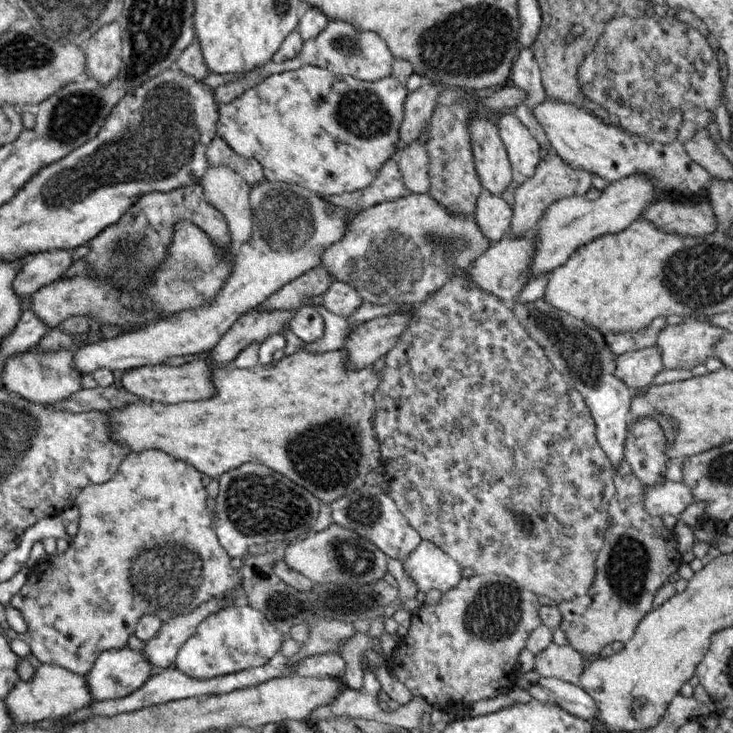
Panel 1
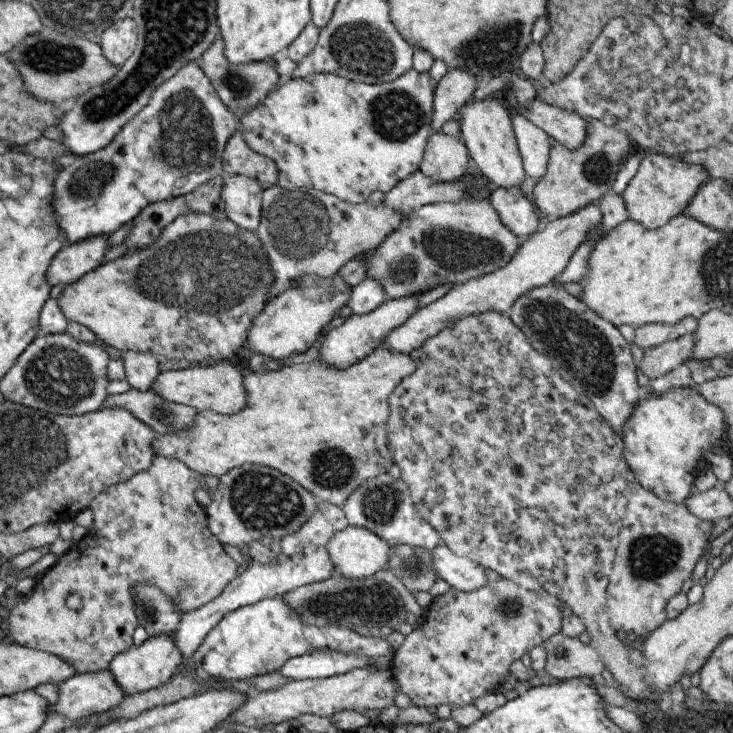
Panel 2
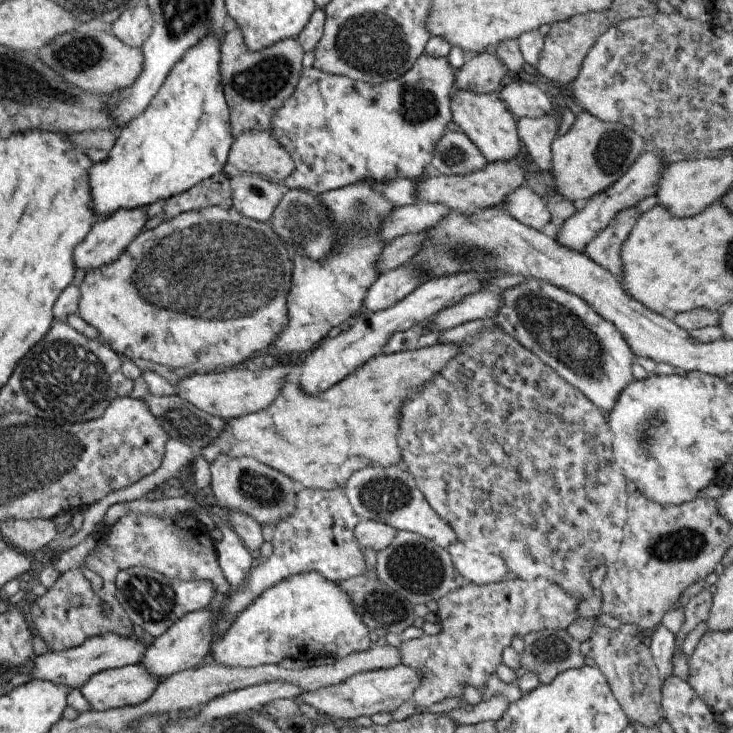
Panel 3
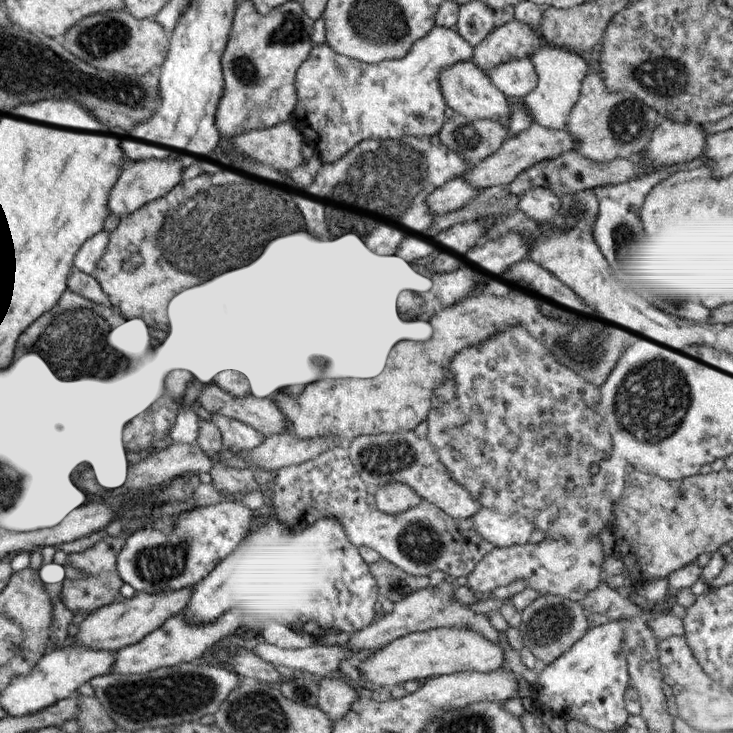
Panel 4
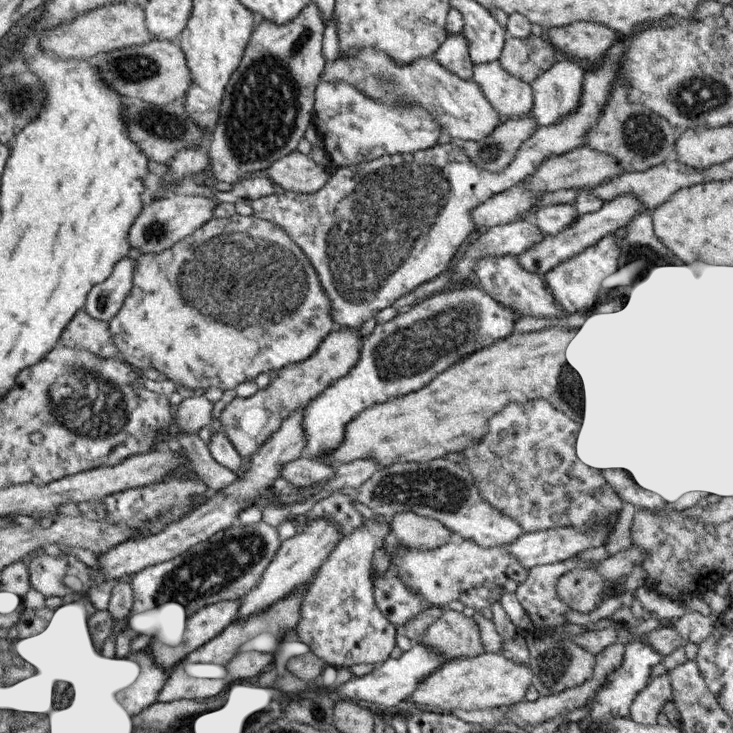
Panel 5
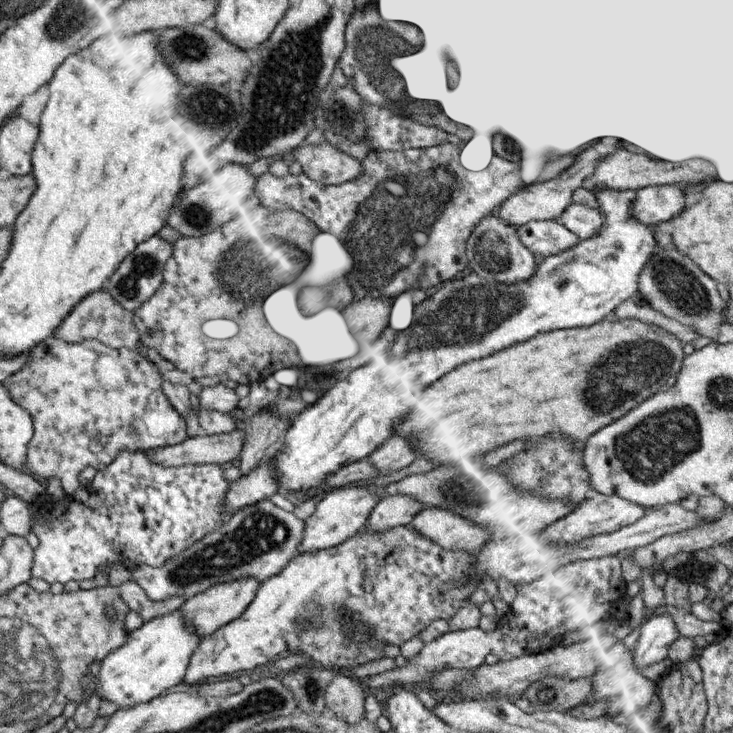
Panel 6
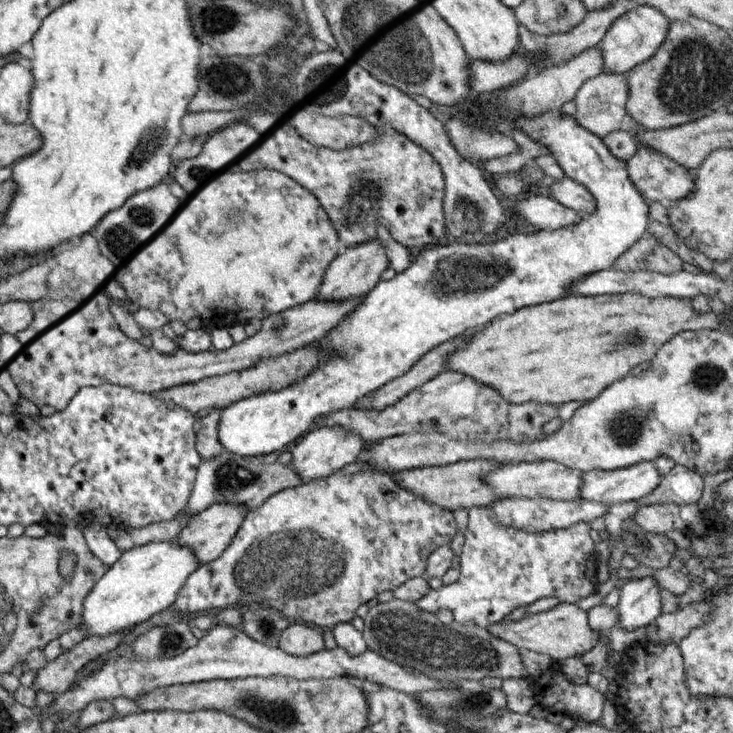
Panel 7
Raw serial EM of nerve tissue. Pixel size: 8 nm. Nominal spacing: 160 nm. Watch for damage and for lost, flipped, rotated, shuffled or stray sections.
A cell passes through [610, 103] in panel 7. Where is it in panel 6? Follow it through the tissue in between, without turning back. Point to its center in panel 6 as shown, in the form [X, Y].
[545, 202]

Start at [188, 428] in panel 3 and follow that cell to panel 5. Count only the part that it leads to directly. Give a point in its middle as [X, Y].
[304, 472]

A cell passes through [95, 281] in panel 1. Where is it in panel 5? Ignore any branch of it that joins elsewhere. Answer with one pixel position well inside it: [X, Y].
[236, 300]

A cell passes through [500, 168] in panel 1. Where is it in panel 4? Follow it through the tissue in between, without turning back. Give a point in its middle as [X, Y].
[468, 91]

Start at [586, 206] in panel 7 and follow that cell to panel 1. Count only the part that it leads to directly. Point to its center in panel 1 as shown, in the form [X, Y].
[492, 214]

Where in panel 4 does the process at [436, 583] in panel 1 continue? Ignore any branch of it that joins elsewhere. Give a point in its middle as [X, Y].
[501, 531]

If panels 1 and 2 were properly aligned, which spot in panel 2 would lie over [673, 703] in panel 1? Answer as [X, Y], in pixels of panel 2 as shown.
[680, 706]

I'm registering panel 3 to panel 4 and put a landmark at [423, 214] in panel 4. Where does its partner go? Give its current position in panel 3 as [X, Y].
[427, 225]

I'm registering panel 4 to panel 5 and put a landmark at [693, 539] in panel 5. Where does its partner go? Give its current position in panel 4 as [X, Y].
[686, 509]

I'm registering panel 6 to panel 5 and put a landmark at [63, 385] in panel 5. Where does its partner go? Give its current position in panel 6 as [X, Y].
[72, 371]

